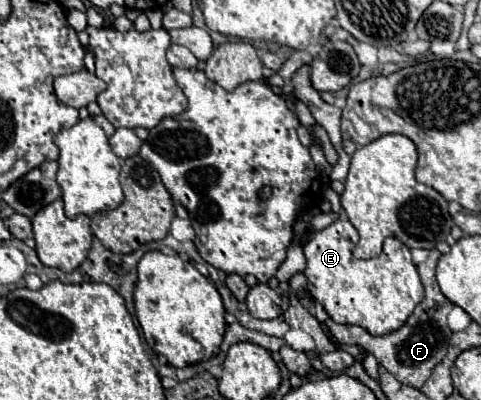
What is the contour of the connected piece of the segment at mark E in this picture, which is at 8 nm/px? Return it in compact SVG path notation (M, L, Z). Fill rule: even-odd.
M336 219L326 229L310 235L304 245L304 275L308 277L308 291L318 303L322 303L332 321L358 325L370 335L392 333L406 323L424 297L416 265L412 263L406 245L394 237L384 241L384 249L378 257L366 261L352 255L356 241L358 235L348 219Z

